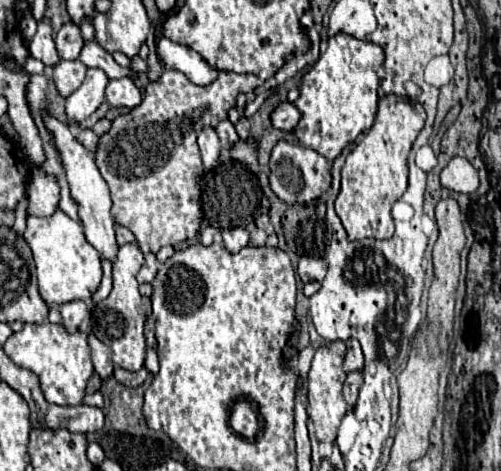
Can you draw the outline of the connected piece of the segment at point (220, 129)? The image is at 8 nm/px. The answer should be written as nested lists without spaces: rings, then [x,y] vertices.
[[[229,120],[219,122],[215,130],[217,130],[217,135],[219,136],[223,148],[231,148],[231,146],[239,140],[235,126]]]

